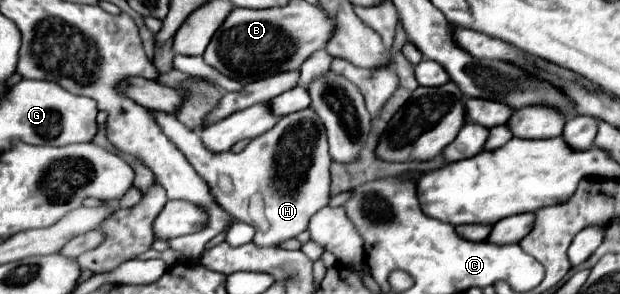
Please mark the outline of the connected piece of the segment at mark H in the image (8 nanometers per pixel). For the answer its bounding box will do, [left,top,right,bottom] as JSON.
[153,108,331,246]

